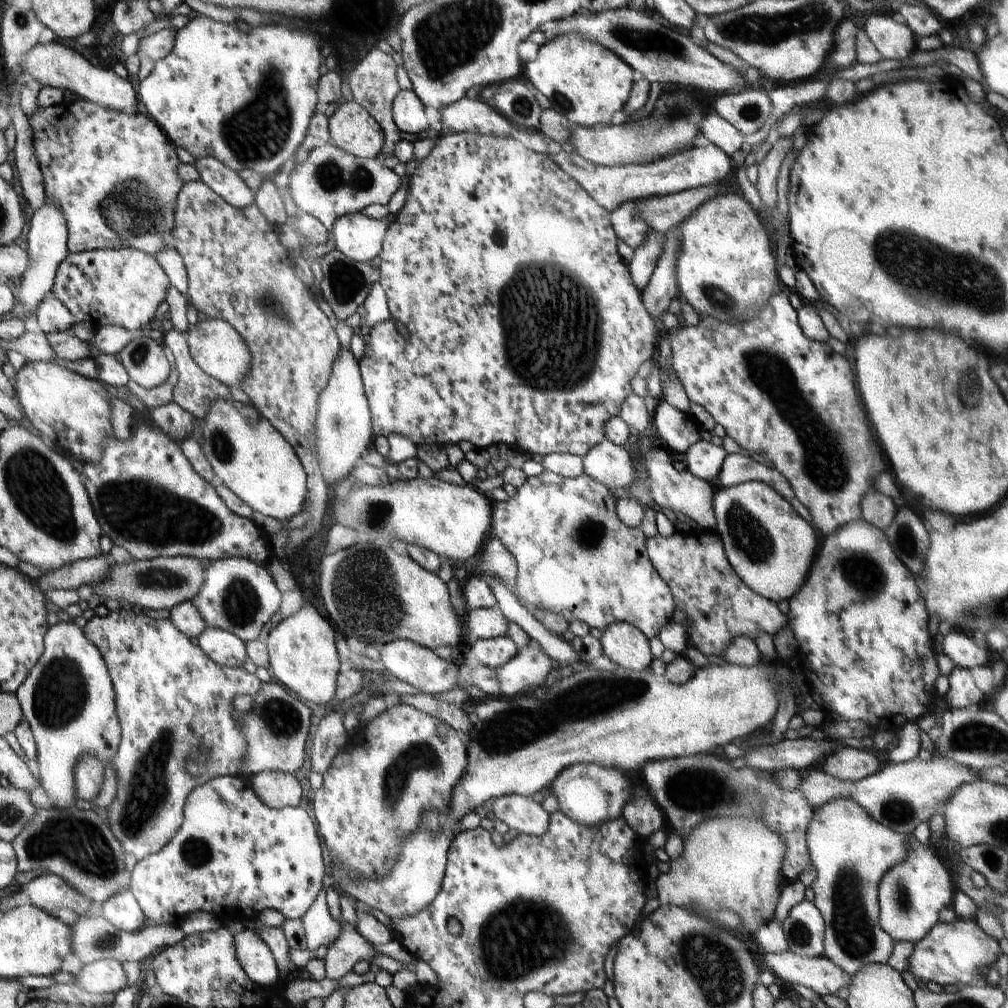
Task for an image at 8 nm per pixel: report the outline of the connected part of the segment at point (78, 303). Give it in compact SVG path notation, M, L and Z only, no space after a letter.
M132 247L94 249L68 253L58 265L51 295L68 308L76 323L90 323L96 328L116 325L136 330L148 327L156 309L165 300L170 284L154 255Z

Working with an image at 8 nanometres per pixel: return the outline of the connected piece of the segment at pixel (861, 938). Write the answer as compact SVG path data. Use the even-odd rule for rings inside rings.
M832 799L813 810L806 831L805 843L811 864L816 868L816 879L810 885L814 890L814 906L825 922L824 957L837 964L853 977L864 965L886 963L892 954L894 940L879 925L878 889L883 875L907 857L907 836L876 822L855 800Z

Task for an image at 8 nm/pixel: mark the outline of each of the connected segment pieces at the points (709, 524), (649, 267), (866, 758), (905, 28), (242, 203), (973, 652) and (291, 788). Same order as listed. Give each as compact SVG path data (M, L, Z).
M654 447L642 449L644 466L648 471L647 484L650 486L650 494L660 508L670 508L674 512L682 512L697 522L701 530L714 531L716 519L713 513L713 496L715 495L707 480L694 476L690 471L678 472L672 465L672 455L666 448Z
M650 230L646 240L634 251L634 256L628 270L632 284L641 293L648 285L654 269L656 268L659 256L663 249L663 243L660 244L654 238L656 230Z
M853 744L834 751L824 762L822 770L843 781L859 781L878 772L882 763L870 751Z
M891 12L873 13L866 20L863 29L876 50L888 60L908 59L920 46L920 43L915 41L915 34L910 27L906 23L899 24L894 21Z
M214 157L196 159L195 168L204 184L207 184L230 206L237 209L255 204L254 193L244 184L241 176Z
M950 631L944 635L942 652L956 667L970 670L974 666L986 666L988 650L980 648L971 636L958 631Z
M264 771L251 778L256 796L273 809L300 807L302 787L293 774Z

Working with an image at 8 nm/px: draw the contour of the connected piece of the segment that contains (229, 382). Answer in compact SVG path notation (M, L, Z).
M200 317L198 322L186 332L185 339L189 346L192 360L208 376L225 384L228 388L240 388L243 378L250 372L251 354L238 332L226 321L212 317Z

